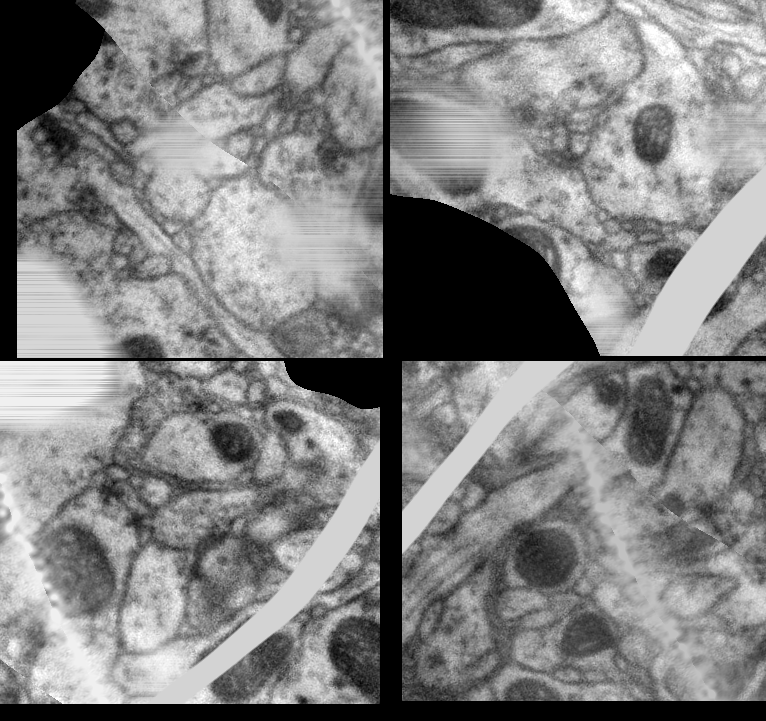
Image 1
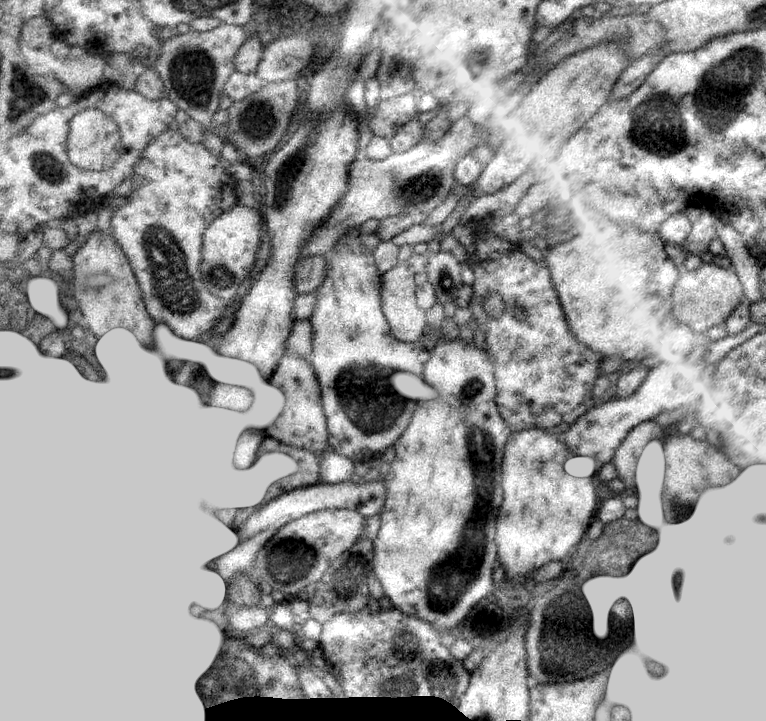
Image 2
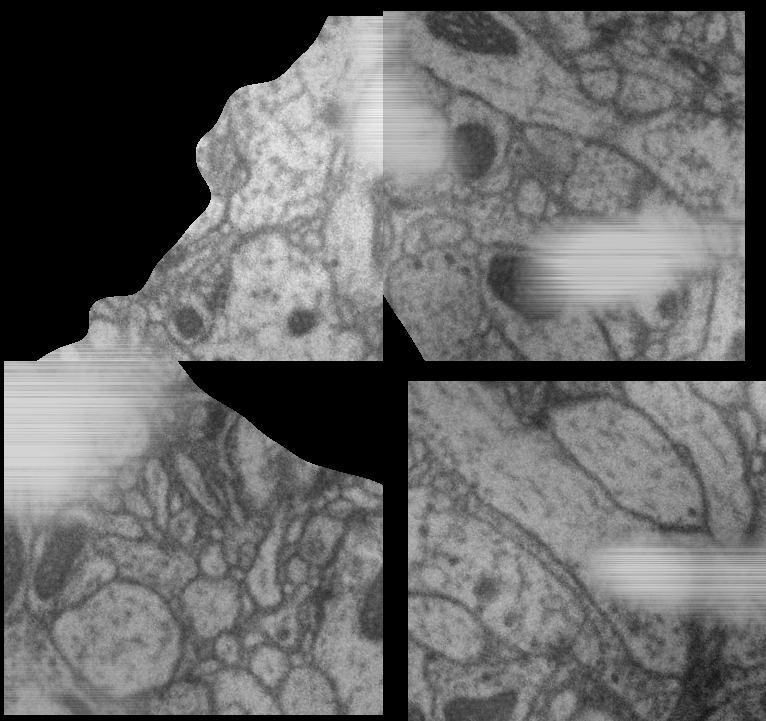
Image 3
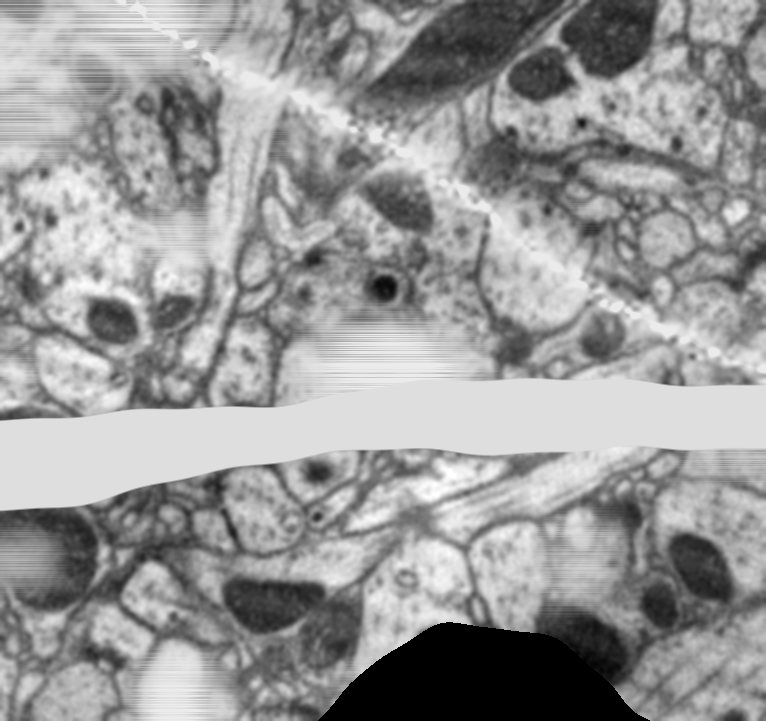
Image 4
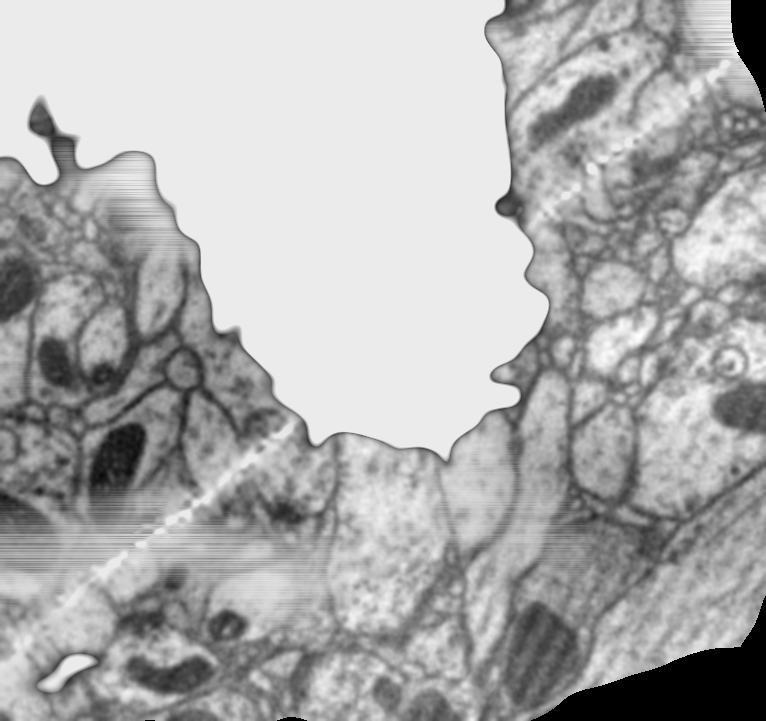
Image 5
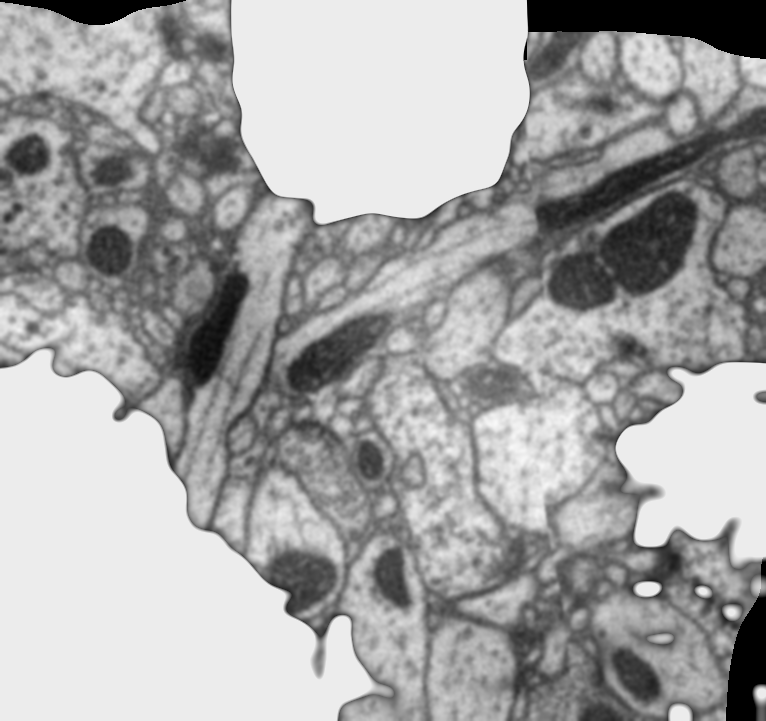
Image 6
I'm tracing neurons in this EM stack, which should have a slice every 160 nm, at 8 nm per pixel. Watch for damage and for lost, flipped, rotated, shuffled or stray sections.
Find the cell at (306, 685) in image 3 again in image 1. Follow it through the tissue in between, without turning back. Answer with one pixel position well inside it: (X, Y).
(246, 19)

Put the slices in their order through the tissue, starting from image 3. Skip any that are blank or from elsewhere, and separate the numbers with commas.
3, 5, 1, 2, 6, 4

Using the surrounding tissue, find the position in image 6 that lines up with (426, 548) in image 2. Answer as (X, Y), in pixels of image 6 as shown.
(357, 716)

